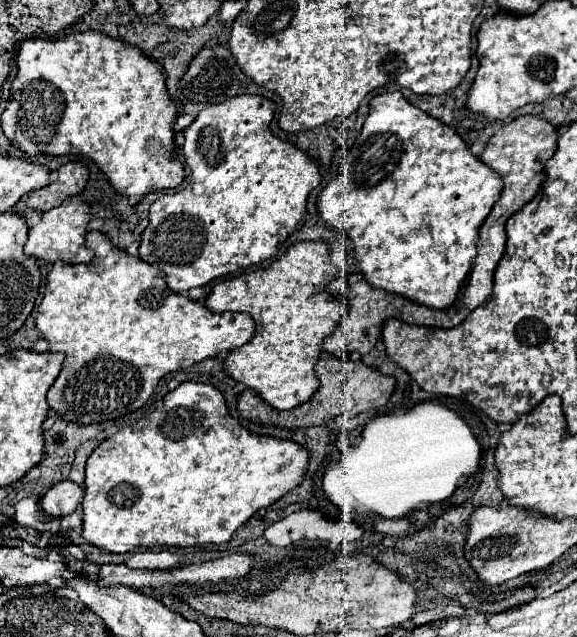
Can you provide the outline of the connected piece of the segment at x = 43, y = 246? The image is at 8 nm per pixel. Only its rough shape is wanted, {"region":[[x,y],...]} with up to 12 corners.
{"region":[[79,196],[29,228],[27,256],[85,264],[89,206]]}

